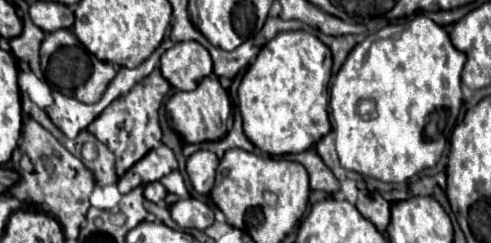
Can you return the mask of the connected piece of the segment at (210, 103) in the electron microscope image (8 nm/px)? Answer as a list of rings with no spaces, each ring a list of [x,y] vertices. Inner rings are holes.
[[[215,75],[205,77],[195,91],[179,91],[167,101],[167,111],[173,121],[173,129],[185,137],[187,143],[219,141],[227,133],[226,122],[231,115],[232,104],[229,93],[221,87]]]

